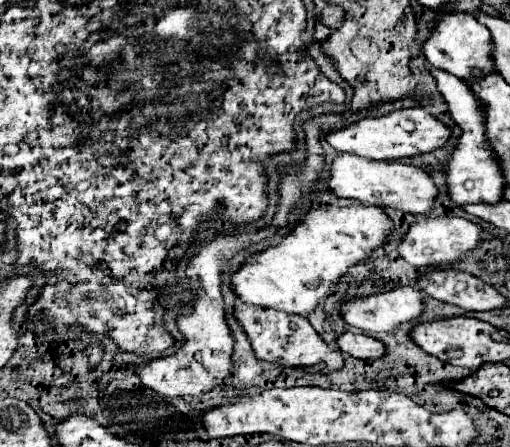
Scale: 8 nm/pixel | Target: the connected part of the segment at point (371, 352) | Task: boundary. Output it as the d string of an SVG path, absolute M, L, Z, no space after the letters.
M342 333L336 343L342 353L356 359L380 359L380 355L384 355L384 345L362 333Z

